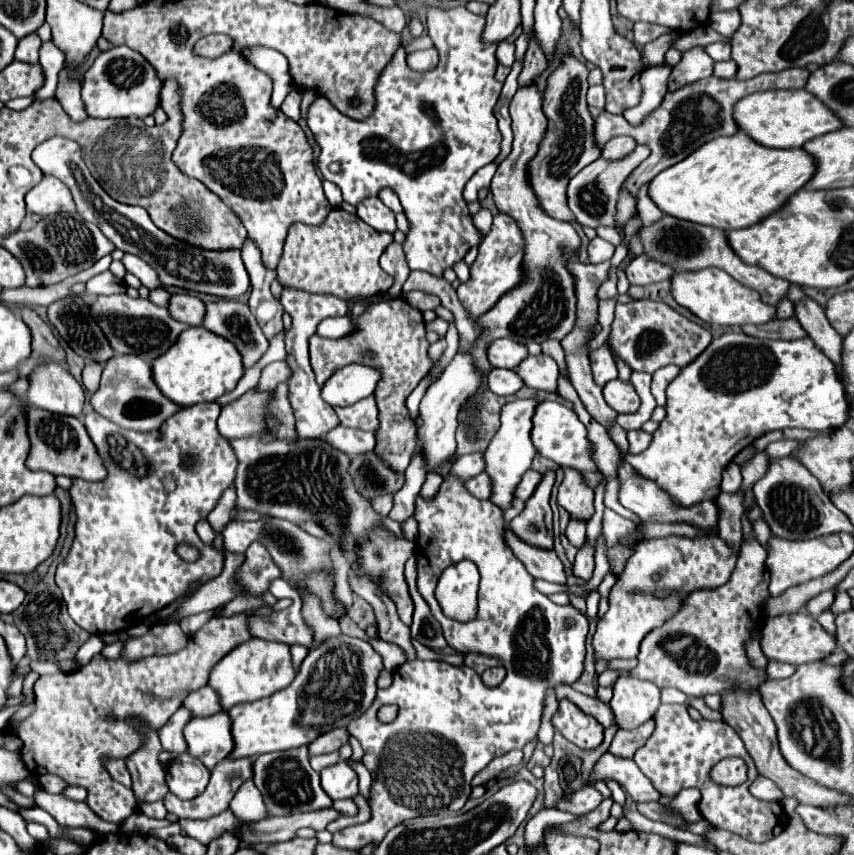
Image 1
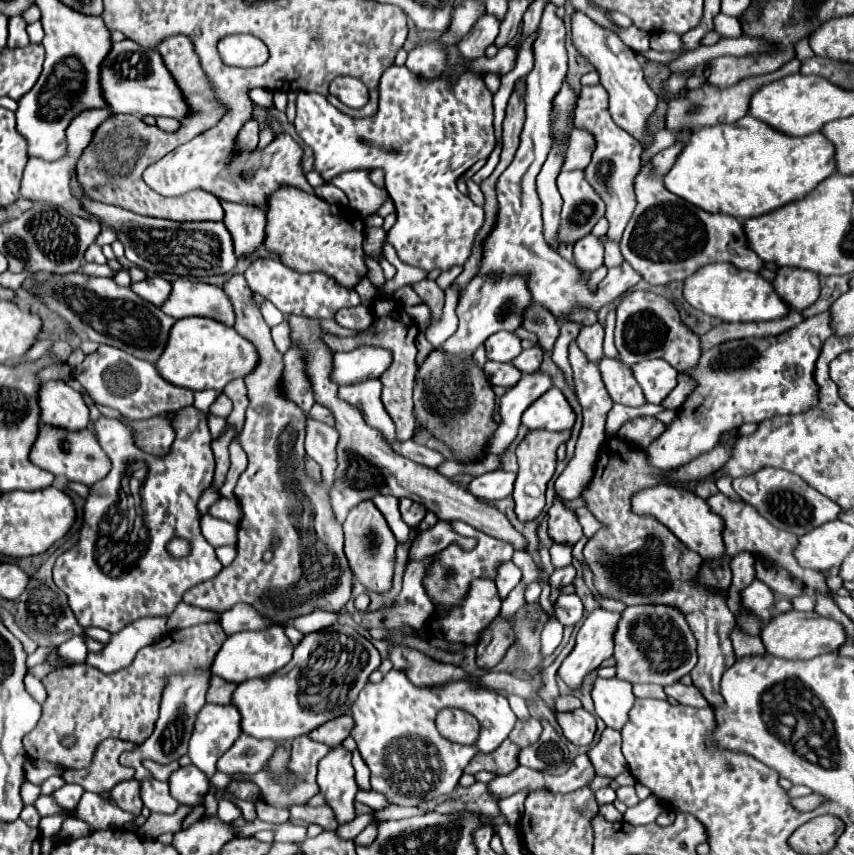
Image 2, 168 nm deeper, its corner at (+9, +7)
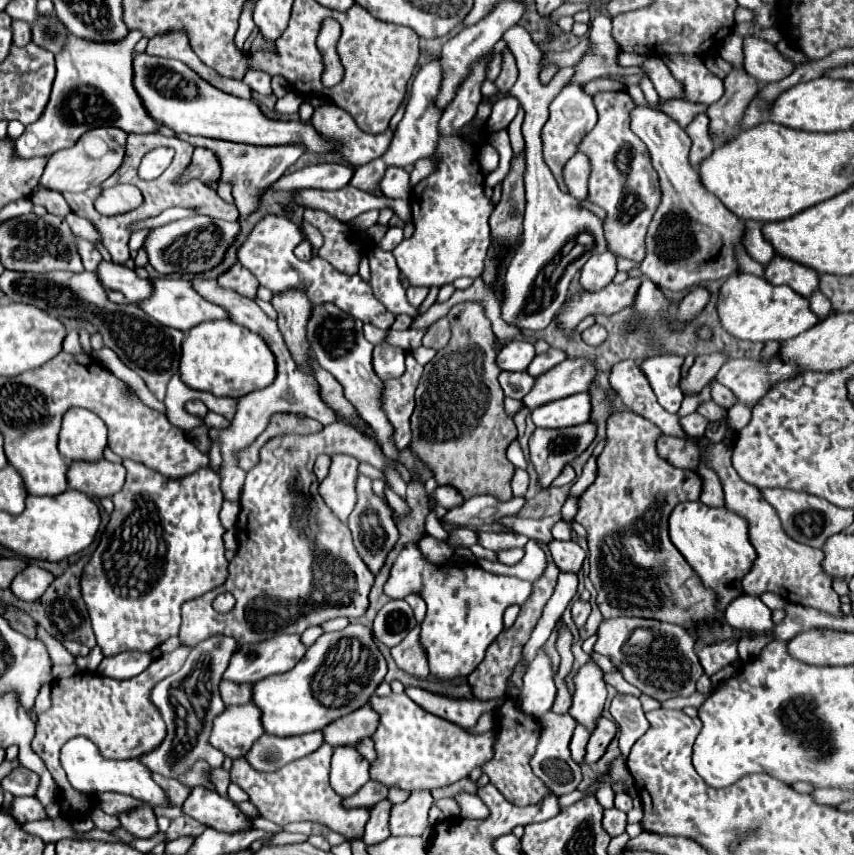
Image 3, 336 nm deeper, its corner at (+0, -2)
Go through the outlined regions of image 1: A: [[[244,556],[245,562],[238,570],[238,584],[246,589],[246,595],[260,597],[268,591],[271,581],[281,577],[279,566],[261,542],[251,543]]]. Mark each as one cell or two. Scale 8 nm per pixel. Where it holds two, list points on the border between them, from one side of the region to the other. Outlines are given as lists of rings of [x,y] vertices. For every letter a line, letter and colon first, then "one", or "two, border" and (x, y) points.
A: one

